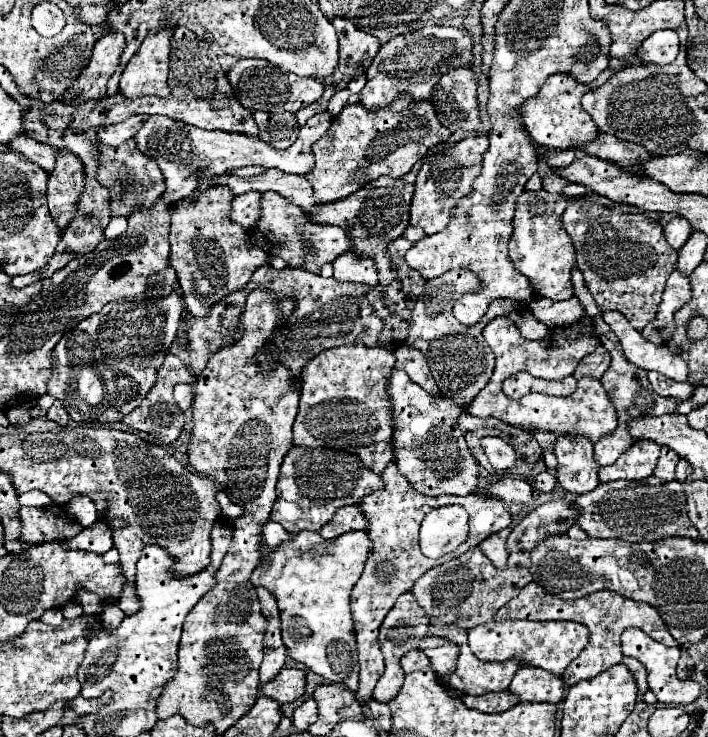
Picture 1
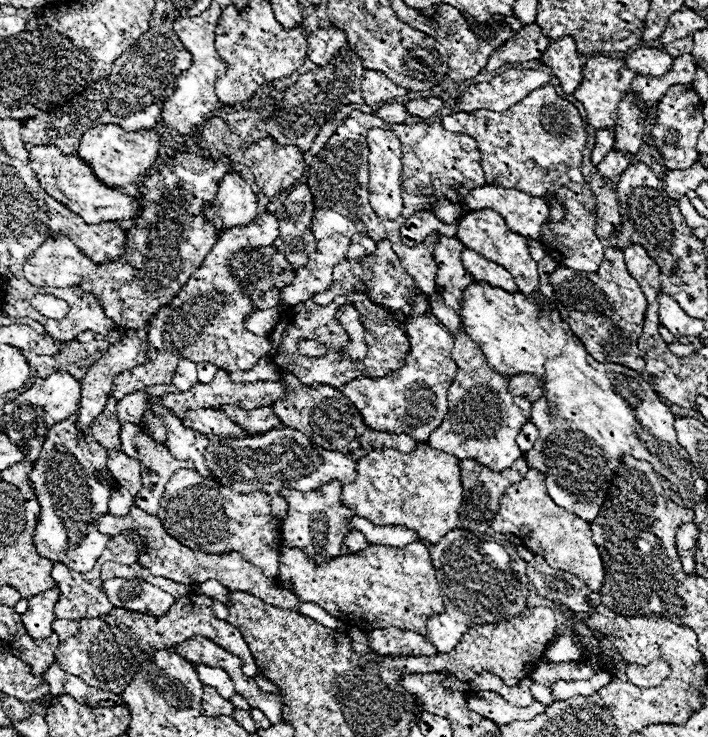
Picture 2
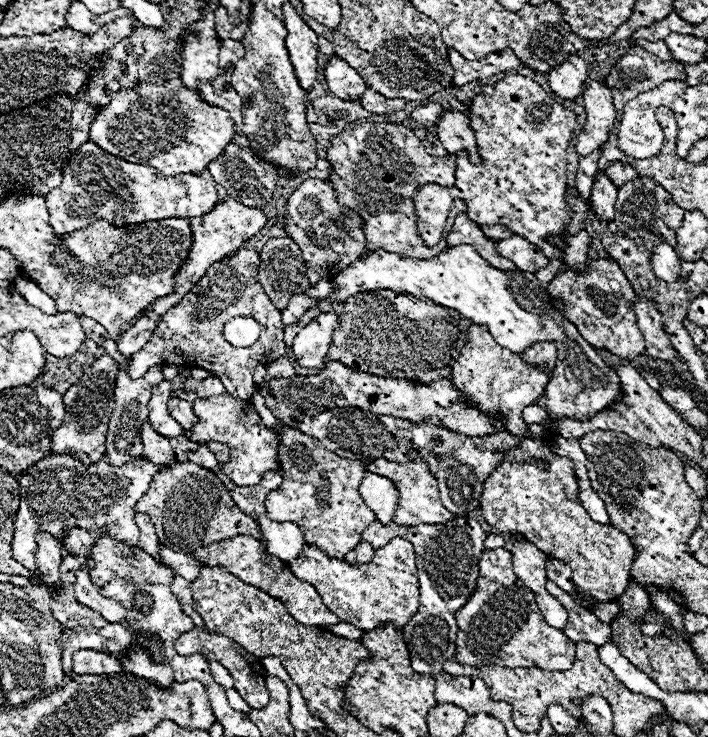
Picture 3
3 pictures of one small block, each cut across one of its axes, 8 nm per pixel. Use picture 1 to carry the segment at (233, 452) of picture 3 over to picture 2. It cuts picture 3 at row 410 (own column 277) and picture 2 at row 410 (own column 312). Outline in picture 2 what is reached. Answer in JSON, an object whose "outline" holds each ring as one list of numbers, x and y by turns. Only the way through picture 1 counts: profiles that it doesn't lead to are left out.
{"outline":[[234,404,222,406,222,412,230,416,238,426,242,426,248,434,264,434,268,430,274,430,280,426,278,416,272,412,272,408,256,408,256,410,244,410]]}

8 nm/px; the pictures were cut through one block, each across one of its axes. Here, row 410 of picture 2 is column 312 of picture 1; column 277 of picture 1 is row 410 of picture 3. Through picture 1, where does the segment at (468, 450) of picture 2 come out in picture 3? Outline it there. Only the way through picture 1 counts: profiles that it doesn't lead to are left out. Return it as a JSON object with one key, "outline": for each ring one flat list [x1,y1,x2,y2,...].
{"outline":[[472,324,466,330,468,340,464,342,464,348,458,352,456,364,452,366,452,380,472,396,474,406,480,406,486,412,498,410,504,416,504,424,508,432,520,434,526,432,526,422,522,420,522,410,524,406,530,406,536,402,538,396,544,394,544,386,550,382,552,372,546,374,538,366,524,364,522,354,514,354,508,348,502,348,492,334,488,332,486,326]]}

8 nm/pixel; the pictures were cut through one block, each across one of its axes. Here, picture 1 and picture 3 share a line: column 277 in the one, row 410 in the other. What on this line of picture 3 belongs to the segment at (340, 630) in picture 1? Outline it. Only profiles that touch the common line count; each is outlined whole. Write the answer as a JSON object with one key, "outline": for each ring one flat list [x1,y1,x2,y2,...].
{"outline":[[470,244,448,248,430,260,376,250,366,260,352,262,340,274,336,274,332,278,332,286,336,288,336,292,326,298,328,302,346,302,358,292,380,288,426,296,446,308,458,310,464,318,476,324,488,324,490,334,498,340,498,344,510,348,512,352,526,350,532,342,554,340,558,344,556,372,546,384,544,394,536,400,536,404,544,406,550,416,584,420,604,410,620,394,618,376,582,338,576,326,552,308,552,298,546,288,540,286,536,276,522,270,498,270,490,266]]}

